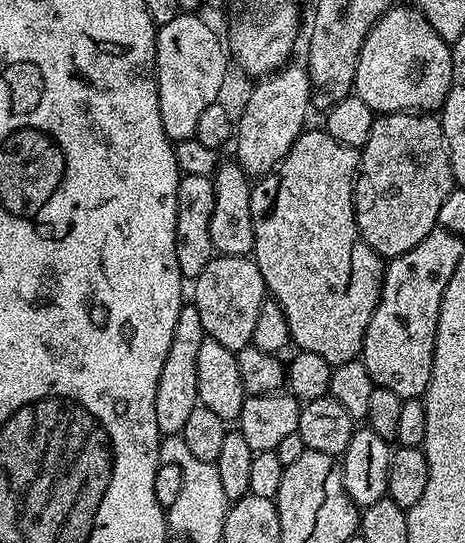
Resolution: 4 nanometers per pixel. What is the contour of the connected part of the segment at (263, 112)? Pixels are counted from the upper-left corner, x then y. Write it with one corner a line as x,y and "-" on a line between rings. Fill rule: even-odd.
285,65
261,78
260,83
248,95
244,112
234,123
235,162
240,164
249,177
263,177
275,172
294,141
305,130
304,118
310,112
312,86
303,66
-
256,175
256,176
255,176

